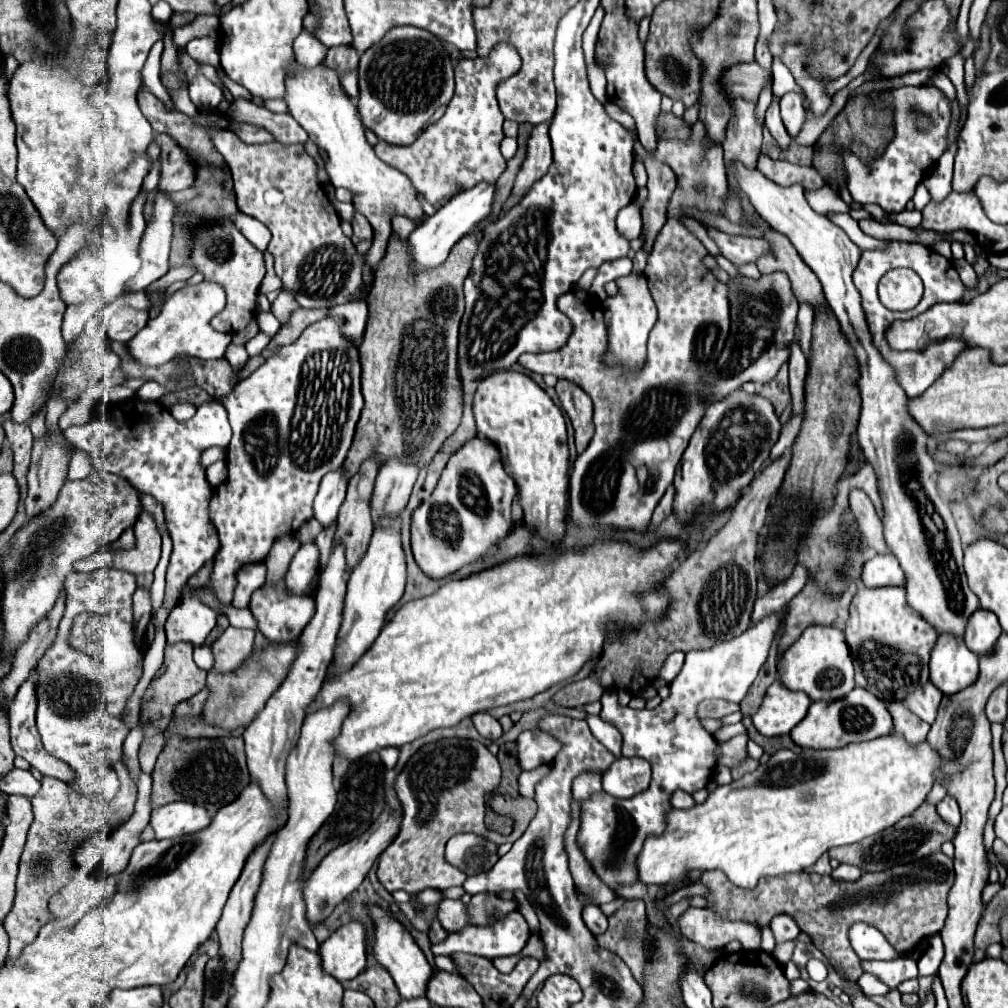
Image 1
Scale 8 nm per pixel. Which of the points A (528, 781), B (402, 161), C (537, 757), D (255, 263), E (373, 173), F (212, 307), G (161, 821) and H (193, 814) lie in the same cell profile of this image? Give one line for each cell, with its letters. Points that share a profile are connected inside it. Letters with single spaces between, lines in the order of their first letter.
A
B
C
D
E
F
G H

